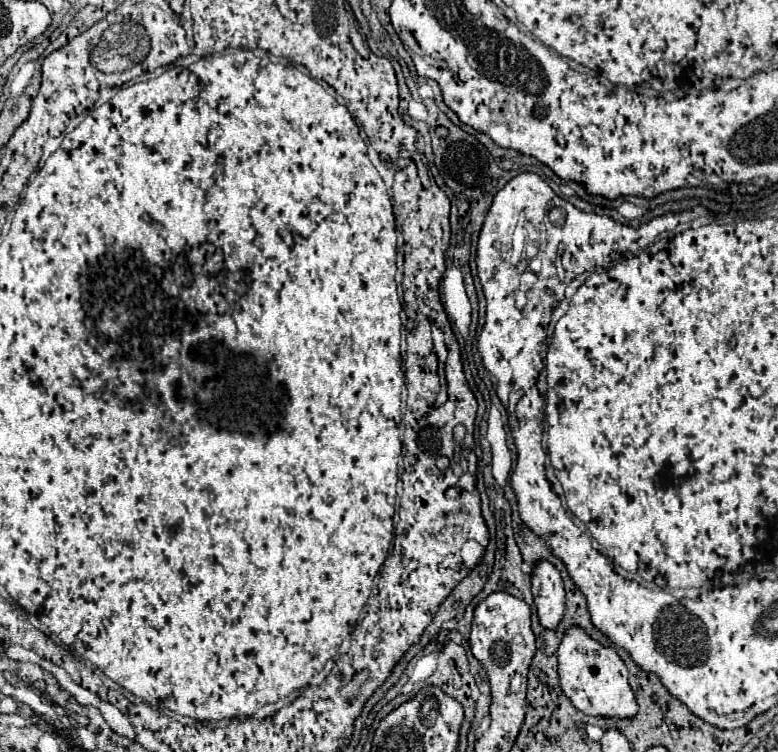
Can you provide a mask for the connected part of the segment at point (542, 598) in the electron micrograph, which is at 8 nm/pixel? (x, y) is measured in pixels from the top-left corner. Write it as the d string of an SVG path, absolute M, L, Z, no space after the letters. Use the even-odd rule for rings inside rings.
M539 560L531 574L531 590L541 626L555 628L565 610L565 588L559 570L551 562Z

